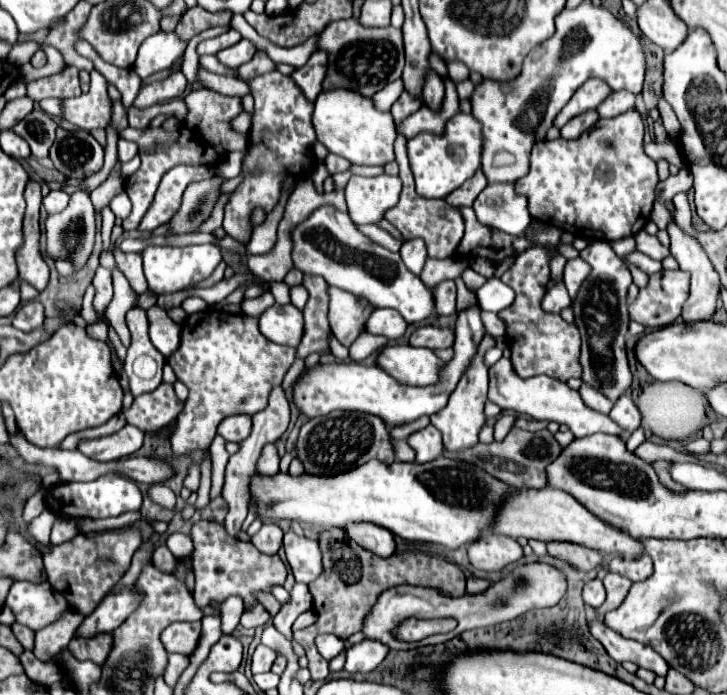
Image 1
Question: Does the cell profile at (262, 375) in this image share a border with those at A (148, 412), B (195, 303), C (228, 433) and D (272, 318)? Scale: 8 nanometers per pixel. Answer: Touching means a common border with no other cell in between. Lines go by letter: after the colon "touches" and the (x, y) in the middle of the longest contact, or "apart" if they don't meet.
A: touches (180, 412)
B: touches (199, 311)
C: touches (231, 415)
D: touches (270, 339)

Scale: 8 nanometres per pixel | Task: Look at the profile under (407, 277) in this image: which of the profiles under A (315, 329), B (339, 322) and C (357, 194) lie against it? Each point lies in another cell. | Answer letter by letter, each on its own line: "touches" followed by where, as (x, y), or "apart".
A: touches (319, 276)
B: touches (353, 293)
C: touches (350, 218)

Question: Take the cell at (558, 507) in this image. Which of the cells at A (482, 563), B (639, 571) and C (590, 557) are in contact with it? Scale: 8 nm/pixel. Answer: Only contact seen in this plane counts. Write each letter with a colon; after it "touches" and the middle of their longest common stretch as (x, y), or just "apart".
A: touches (504, 535)
B: touches (629, 559)
C: touches (577, 544)

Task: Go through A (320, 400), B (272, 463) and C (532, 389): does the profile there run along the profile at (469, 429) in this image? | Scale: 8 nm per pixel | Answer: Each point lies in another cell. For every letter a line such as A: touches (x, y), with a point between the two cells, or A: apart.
A: touches (460, 377)
B: apart
C: touches (488, 383)

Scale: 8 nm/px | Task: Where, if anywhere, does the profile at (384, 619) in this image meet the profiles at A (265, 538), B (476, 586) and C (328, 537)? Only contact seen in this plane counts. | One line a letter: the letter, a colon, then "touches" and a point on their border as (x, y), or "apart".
A: apart
B: touches (478, 593)
C: touches (409, 584)

